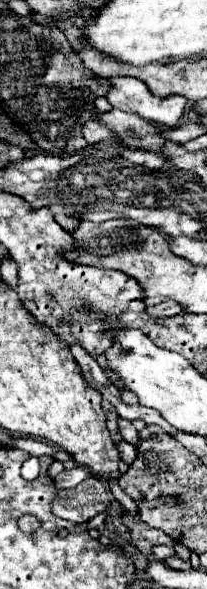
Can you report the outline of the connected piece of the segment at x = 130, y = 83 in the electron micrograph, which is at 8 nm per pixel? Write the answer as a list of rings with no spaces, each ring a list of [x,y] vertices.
[[[114,77],[110,79],[110,83],[112,83],[112,91],[106,95],[106,99],[116,109],[126,113],[136,113],[142,119],[168,129],[180,125],[188,99],[182,99],[178,95],[156,97],[148,91],[148,87],[142,81],[134,77]]]

